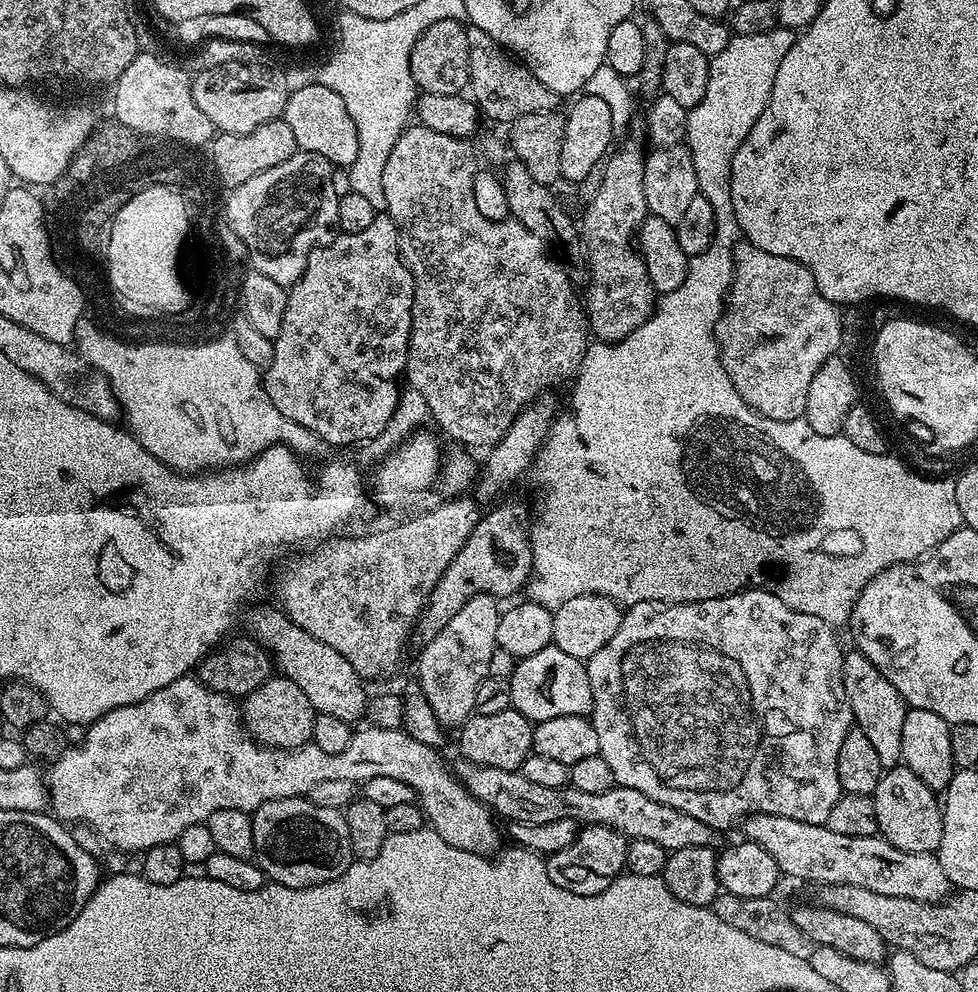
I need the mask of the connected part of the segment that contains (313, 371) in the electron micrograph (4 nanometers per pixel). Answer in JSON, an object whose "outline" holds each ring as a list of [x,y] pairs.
{"outline":[[[378,214],[366,230],[358,230],[358,234],[349,232],[337,234],[321,247],[315,248],[306,262],[306,270],[302,278],[288,289],[286,314],[282,318],[282,330],[274,341],[274,358],[271,366],[263,373],[262,386],[268,395],[268,402],[273,404],[290,422],[298,422],[298,426],[306,426],[325,445],[328,444],[360,444],[363,440],[375,441],[386,430],[396,405],[400,403],[402,387],[396,379],[405,375],[408,366],[408,343],[412,329],[411,315],[406,314],[406,269],[404,259],[400,256],[400,239],[394,222],[387,214]]]}

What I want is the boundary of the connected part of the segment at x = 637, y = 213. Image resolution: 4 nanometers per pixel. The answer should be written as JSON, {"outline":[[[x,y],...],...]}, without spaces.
{"outline":[[[628,140],[620,149],[618,148],[607,157],[602,168],[598,190],[587,201],[588,209],[584,212],[584,221],[579,221],[578,224],[582,244],[584,240],[584,248],[588,251],[588,293],[583,293],[582,303],[591,335],[600,342],[615,342],[638,330],[642,322],[652,317],[658,303],[658,293],[650,282],[650,274],[646,274],[644,260],[634,243],[640,224],[645,216],[649,215],[644,189],[646,152],[645,149],[640,149],[640,144],[636,140]]]}

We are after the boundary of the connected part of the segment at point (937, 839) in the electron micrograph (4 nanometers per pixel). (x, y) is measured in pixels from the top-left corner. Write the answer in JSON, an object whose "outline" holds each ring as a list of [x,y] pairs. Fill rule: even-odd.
{"outline":[[[903,766],[887,769],[871,794],[874,814],[878,818],[877,833],[890,842],[890,846],[898,846],[898,850],[906,850],[910,854],[939,853],[945,813],[940,812],[936,796],[937,793],[926,786],[914,770]]]}

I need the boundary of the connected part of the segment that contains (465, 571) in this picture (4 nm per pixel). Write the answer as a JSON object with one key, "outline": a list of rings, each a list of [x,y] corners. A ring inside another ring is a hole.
{"outline":[[[500,504],[483,513],[470,538],[454,554],[446,574],[438,578],[432,597],[420,612],[414,629],[414,640],[417,645],[429,644],[431,640],[458,614],[458,610],[474,596],[512,596],[515,592],[523,593],[532,572],[532,547],[528,541],[530,512],[520,504]]]}

